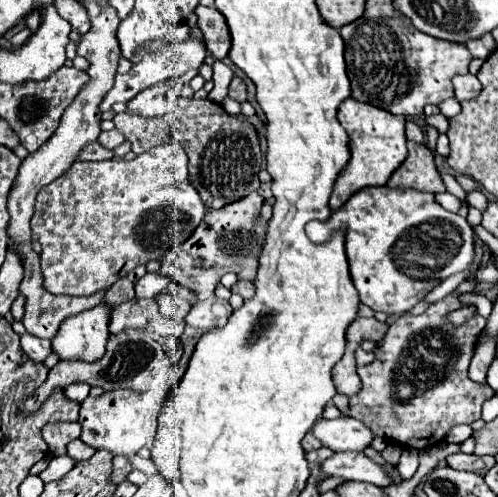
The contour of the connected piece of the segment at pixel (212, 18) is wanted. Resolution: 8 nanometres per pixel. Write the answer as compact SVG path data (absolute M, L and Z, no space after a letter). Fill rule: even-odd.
M197 6L195 8L195 14L197 14L197 24L205 36L205 44L207 44L207 50L223 60L229 52L229 28L227 28L227 22L223 18L223 14L217 10L217 8L205 8L205 6Z

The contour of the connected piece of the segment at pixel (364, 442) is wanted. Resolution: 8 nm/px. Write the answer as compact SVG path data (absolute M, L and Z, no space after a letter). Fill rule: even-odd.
M345 416L335 420L317 420L311 434L333 452L361 452L373 440L373 432L361 420Z

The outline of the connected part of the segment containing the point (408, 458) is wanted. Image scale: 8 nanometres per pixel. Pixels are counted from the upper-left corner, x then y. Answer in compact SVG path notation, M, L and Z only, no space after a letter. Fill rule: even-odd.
M403 448L400 460L396 466L403 480L410 479L419 466L419 450Z

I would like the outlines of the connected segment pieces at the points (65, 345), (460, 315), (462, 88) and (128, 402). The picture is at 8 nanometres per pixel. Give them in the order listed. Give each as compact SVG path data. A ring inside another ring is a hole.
M103 302L63 320L53 338L53 350L59 358L81 358L87 362L99 360L105 354L105 342L109 338L107 320L111 318L111 308L111 304Z
M475 306L459 308L459 310L455 310L455 312L449 312L449 314L447 314L447 322L455 324L455 326L463 326L463 322L471 320L475 314L477 314L477 308L475 308Z
M463 74L463 76L455 76L453 78L453 88L455 88L455 98L459 102L473 100L481 92L481 82L473 74Z
M113 390L113 392L103 392L97 398L87 398L81 402L81 416L79 416L79 424L83 428L81 432L81 440L85 444L89 444L95 450L107 450L113 456L133 456L137 454L141 448L151 448L153 446L153 438L155 438L155 430L157 430L157 416L161 412L161 404L159 410L153 412L141 398L139 392L133 390Z

